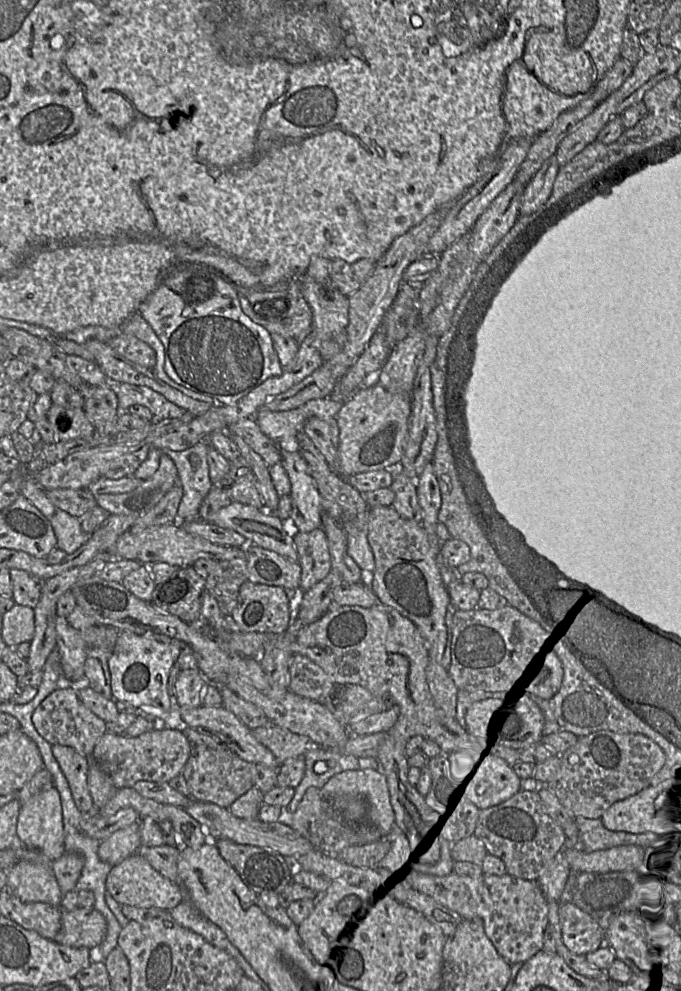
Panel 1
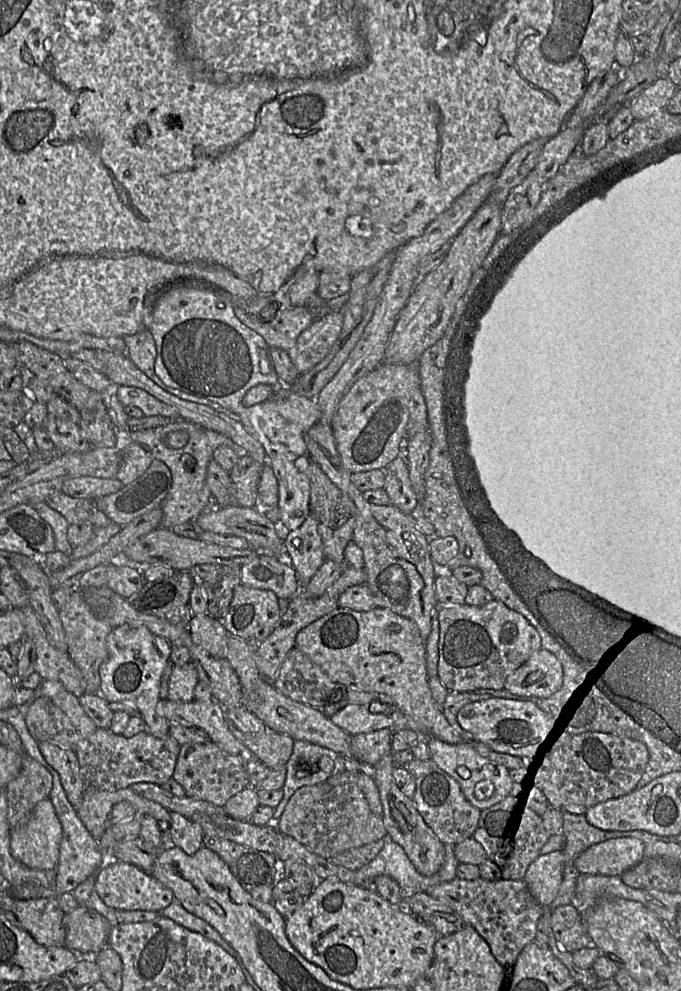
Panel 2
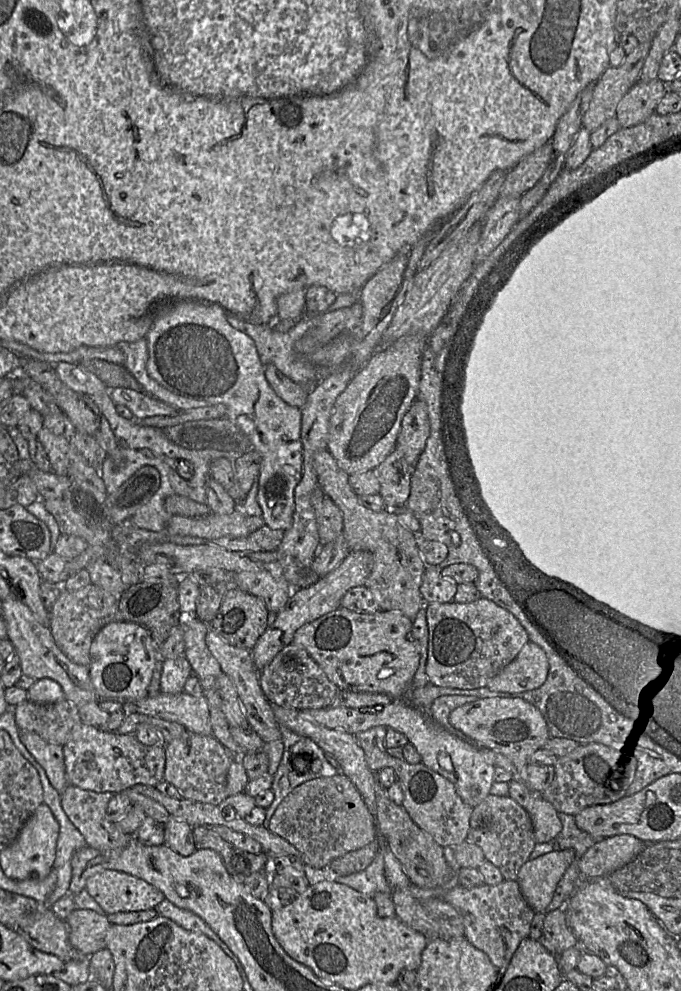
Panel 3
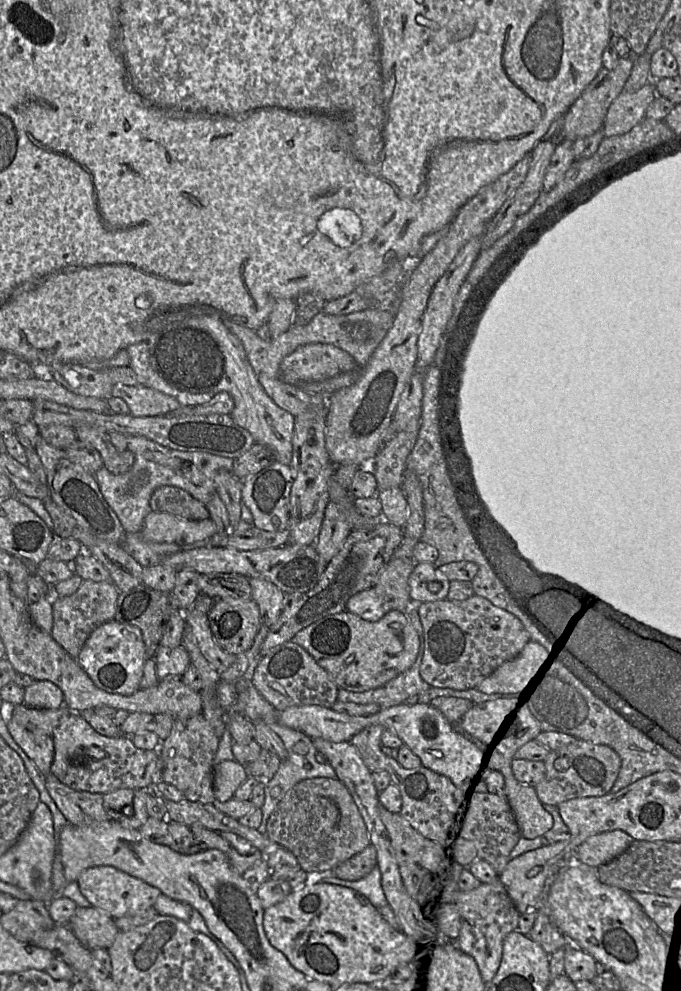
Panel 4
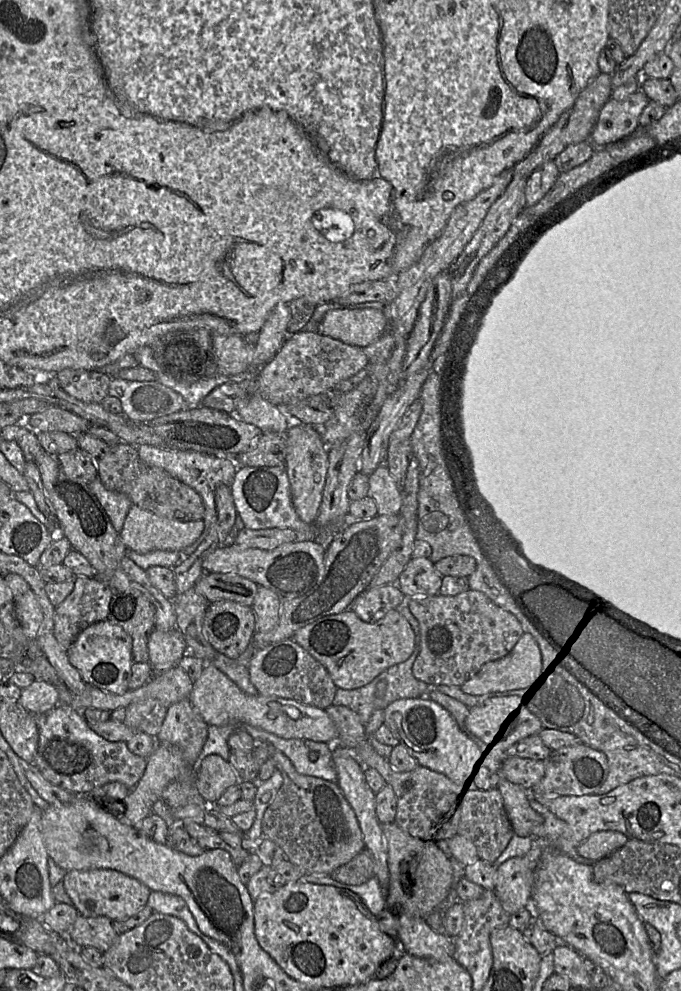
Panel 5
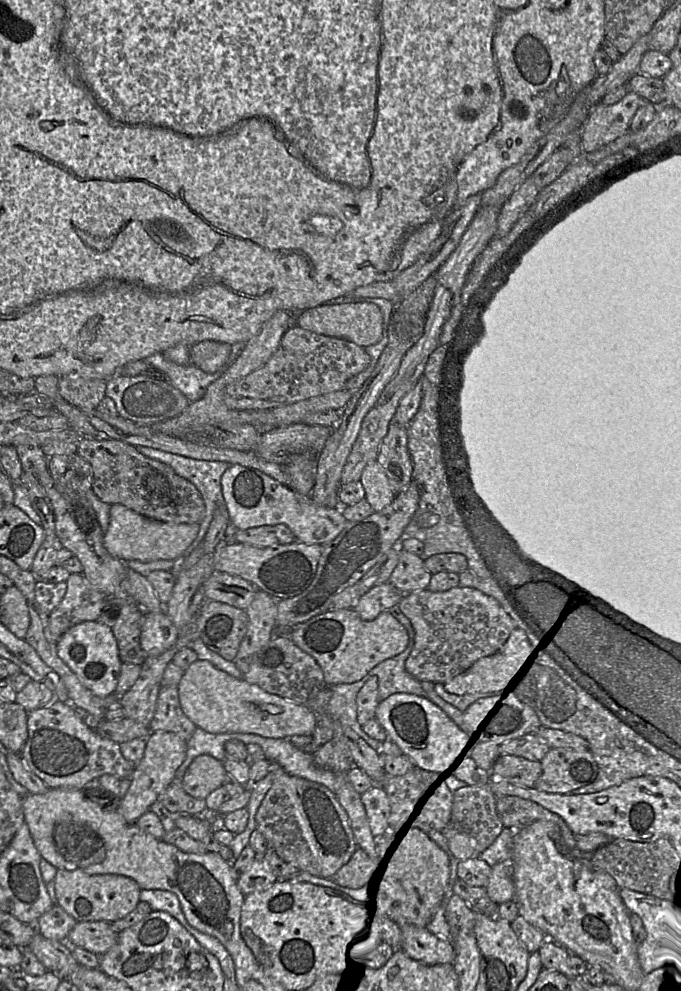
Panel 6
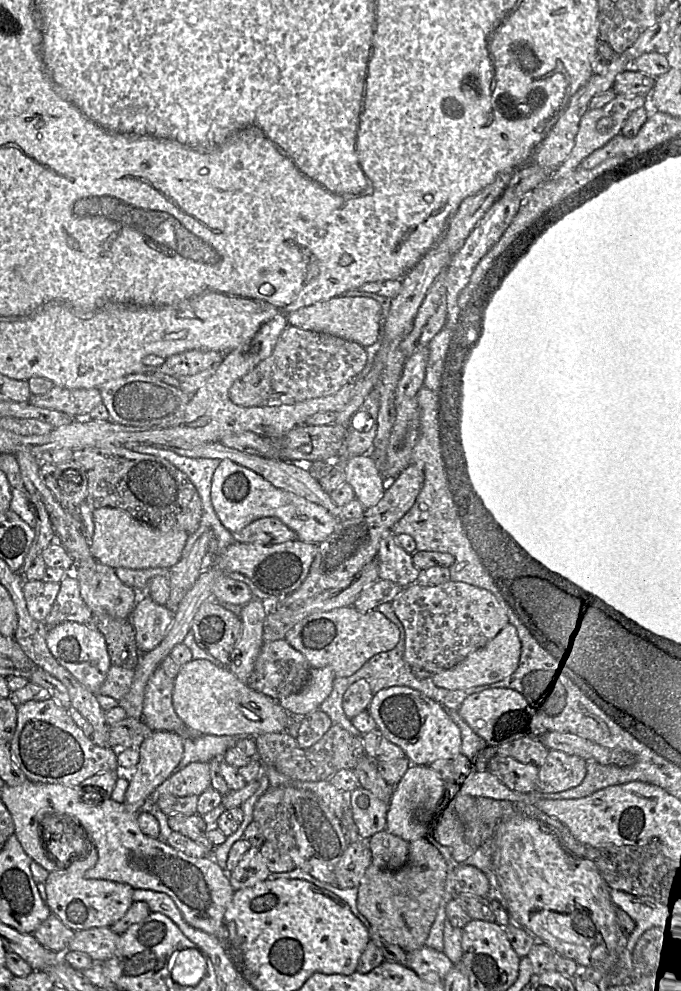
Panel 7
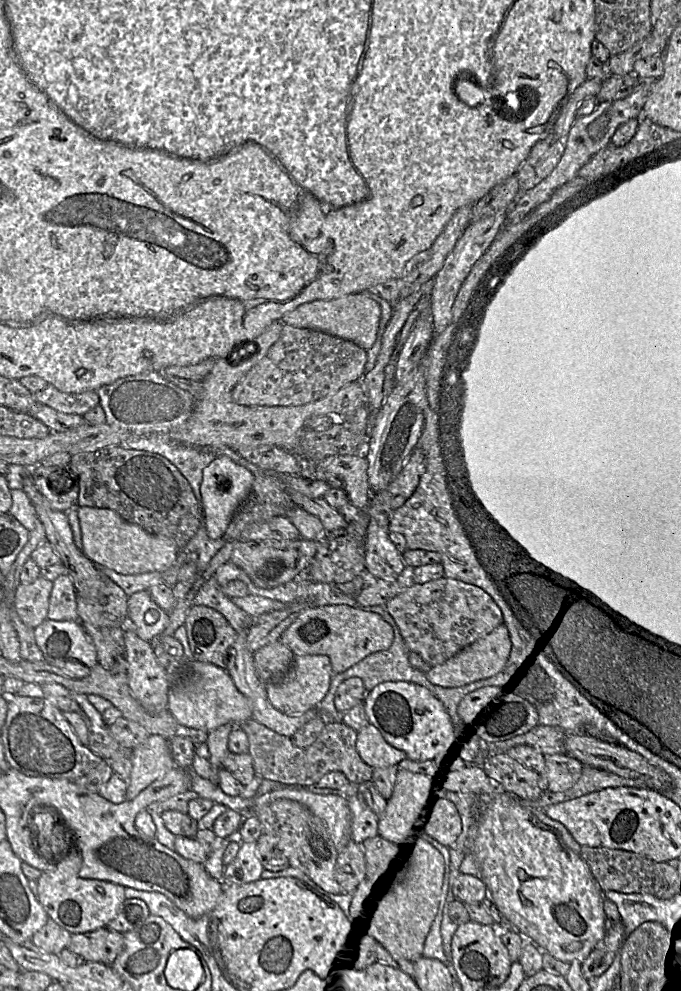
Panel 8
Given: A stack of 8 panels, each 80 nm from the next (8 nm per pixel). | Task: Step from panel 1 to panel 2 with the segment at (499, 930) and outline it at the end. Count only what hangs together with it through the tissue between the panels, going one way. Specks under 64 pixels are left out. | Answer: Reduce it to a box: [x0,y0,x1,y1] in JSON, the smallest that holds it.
[425,875,544,975]

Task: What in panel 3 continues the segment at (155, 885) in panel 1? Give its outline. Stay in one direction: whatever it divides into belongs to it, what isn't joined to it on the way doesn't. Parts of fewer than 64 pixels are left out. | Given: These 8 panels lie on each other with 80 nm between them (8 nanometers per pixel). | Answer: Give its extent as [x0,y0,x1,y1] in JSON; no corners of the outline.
[85,869,165,915]

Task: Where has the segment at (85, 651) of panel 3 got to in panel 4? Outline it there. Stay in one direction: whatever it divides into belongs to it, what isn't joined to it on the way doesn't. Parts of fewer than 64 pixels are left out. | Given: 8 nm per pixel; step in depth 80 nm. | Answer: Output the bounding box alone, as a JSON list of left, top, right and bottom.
[51,579,120,659]

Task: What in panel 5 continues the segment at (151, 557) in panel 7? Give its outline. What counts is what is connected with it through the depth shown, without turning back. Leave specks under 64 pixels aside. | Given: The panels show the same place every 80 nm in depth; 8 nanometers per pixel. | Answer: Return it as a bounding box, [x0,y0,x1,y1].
[120,505,204,553]

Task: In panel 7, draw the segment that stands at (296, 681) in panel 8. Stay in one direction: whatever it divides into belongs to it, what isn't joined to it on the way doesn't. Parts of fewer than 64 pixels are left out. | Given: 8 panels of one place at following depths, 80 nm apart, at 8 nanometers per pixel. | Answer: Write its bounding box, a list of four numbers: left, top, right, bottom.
[278,667,335,718]

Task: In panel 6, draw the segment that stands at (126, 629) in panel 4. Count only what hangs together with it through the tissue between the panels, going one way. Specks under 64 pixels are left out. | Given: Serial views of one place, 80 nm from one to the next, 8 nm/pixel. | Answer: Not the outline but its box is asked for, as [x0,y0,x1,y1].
[56,621,123,698]

